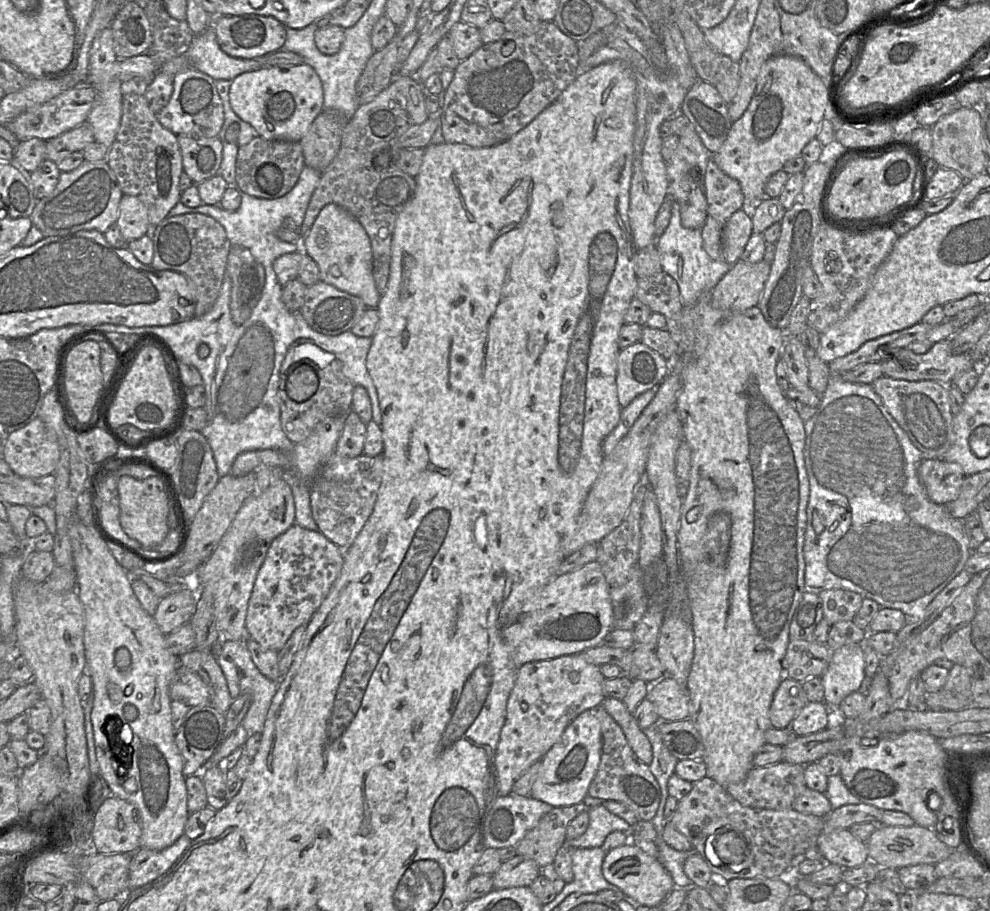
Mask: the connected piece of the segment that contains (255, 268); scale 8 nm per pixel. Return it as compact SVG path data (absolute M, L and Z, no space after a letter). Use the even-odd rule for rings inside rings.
M231 245L227 257L226 275L230 279L230 314L241 325L251 315L265 284L265 271L251 252Z

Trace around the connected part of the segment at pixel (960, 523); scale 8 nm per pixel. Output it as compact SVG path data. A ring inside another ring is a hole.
M831 373L825 391L819 397L819 404L815 413L804 423L804 462L809 480L809 499L806 507L806 532L803 547L805 586L821 590L843 589L856 592L863 598L876 601L881 608L902 611L907 616L907 622L914 622L922 617L933 599L964 570L973 550L968 544L964 530L964 520L955 518L946 505L934 503L928 497L918 475L918 467L924 459L923 454L888 412L872 385L846 381L840 374ZM814 511L818 512L824 522L825 528L820 534L816 534L812 525Z

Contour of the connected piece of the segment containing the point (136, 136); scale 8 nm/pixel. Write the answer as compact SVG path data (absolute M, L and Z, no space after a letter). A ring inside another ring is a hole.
M123 95L120 127L108 151L108 166L113 171L122 193L136 197L145 205L151 227L156 227L168 217L170 210L180 202L179 179L184 169L177 136L159 123L144 95Z

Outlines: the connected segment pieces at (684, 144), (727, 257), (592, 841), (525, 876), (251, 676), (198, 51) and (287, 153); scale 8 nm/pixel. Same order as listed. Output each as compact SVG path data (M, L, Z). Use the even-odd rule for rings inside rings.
M693 124L679 136L679 143L670 159L666 161L666 171L669 182L668 195L672 197L679 207L681 223L685 228L702 229L707 213L707 201L705 197L704 176L707 164L712 155L704 146Z
M742 209L732 214L722 228L723 260L729 265L738 262L752 233L749 214Z
M603 805L587 808L589 826L578 838L564 841L568 847L595 848L601 847L607 836L615 831L630 833L631 825L624 819L611 813Z
M520 855L503 862L492 875L494 889L529 886L541 874L541 867L532 859Z
M224 640L221 654L216 660L225 676L230 696L236 699L241 693L251 696L251 705L242 720L241 726L248 737L256 733L262 733L268 710L278 689L278 682L264 676L252 661L245 641Z
M212 27L194 35L184 51L191 67L214 80L232 80L239 74L264 67L265 57L236 58L219 47Z
M255 135L249 143L241 146L238 150L236 187L241 192L257 198L280 198L292 190L304 166L300 142L271 140Z

